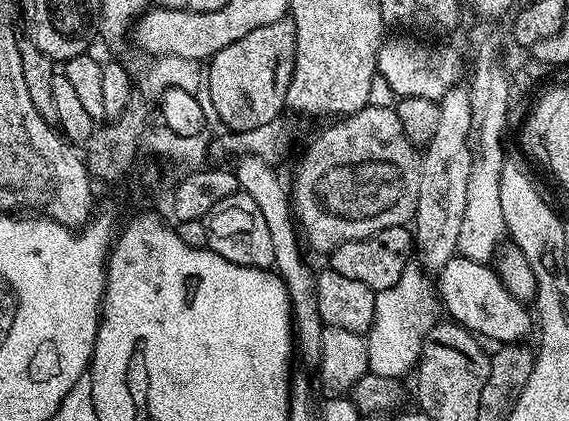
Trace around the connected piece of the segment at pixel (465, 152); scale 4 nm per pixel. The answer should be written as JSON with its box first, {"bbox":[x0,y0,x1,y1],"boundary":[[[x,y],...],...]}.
{"bbox":[414,87,472,275],"boundary":[[[453,87],[446,91],[438,104],[438,128],[434,139],[423,150],[420,159],[420,178],[418,179],[418,203],[414,218],[414,249],[418,254],[418,264],[425,273],[438,275],[450,259],[457,256],[458,235],[462,228],[462,218],[466,216],[466,183],[470,183],[470,167],[472,166],[472,108],[468,89]]]}

